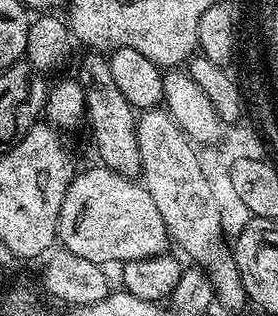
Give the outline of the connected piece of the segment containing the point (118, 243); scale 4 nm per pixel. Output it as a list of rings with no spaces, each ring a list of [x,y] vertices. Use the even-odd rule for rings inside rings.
[[[96,166],[83,173],[78,172],[64,195],[57,222],[58,240],[62,248],[100,266],[113,261],[120,265],[131,260],[145,260],[147,257],[166,254],[171,245],[169,231],[144,184],[117,174],[107,166]]]

